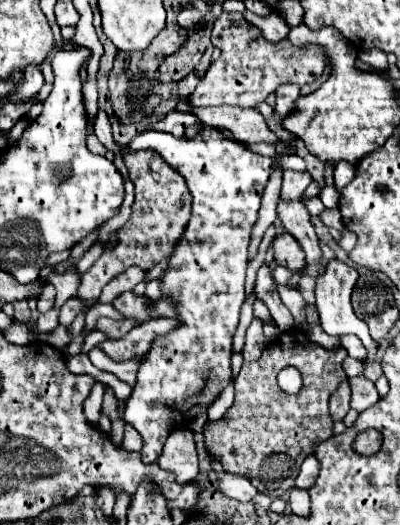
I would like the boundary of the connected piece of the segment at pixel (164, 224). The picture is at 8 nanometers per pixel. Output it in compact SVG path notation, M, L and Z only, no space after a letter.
M122 149L120 153L124 159L124 165L128 167L128 175L136 187L136 201L134 201L130 219L118 231L118 237L120 237L118 245L112 251L104 251L102 257L92 265L92 269L82 275L82 283L78 287L76 297L84 301L84 309L90 309L96 303L102 287L124 269L138 265L144 271L148 271L164 257L172 255L190 219L192 195L186 187L186 181L182 179L182 175L178 175L178 171L174 171L162 159L162 155L158 155L154 149L142 149L142 151Z

